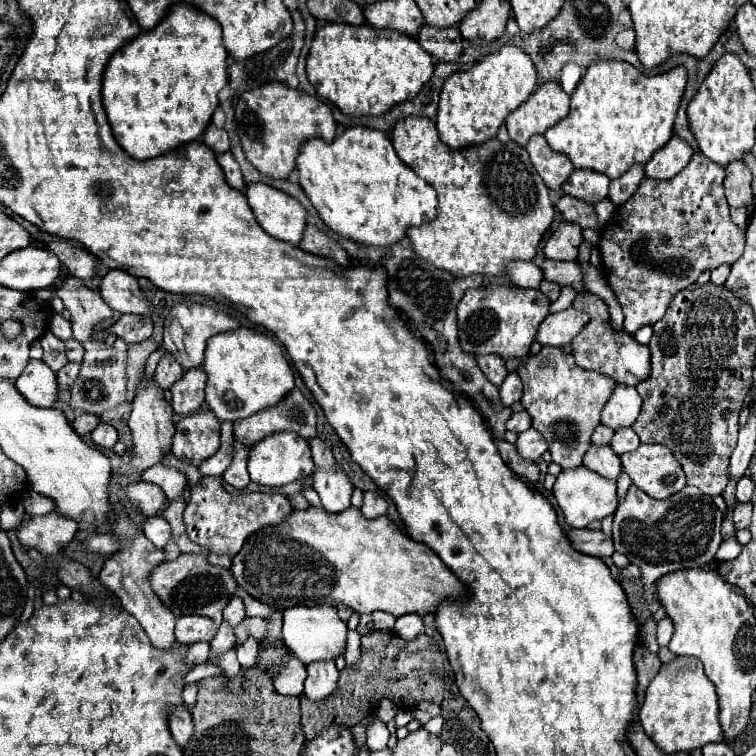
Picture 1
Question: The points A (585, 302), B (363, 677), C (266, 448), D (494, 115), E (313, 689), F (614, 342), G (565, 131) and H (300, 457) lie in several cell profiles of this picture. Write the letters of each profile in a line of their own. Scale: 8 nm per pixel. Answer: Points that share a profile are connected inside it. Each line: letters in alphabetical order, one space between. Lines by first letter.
A F
B
C H
D
E
G

